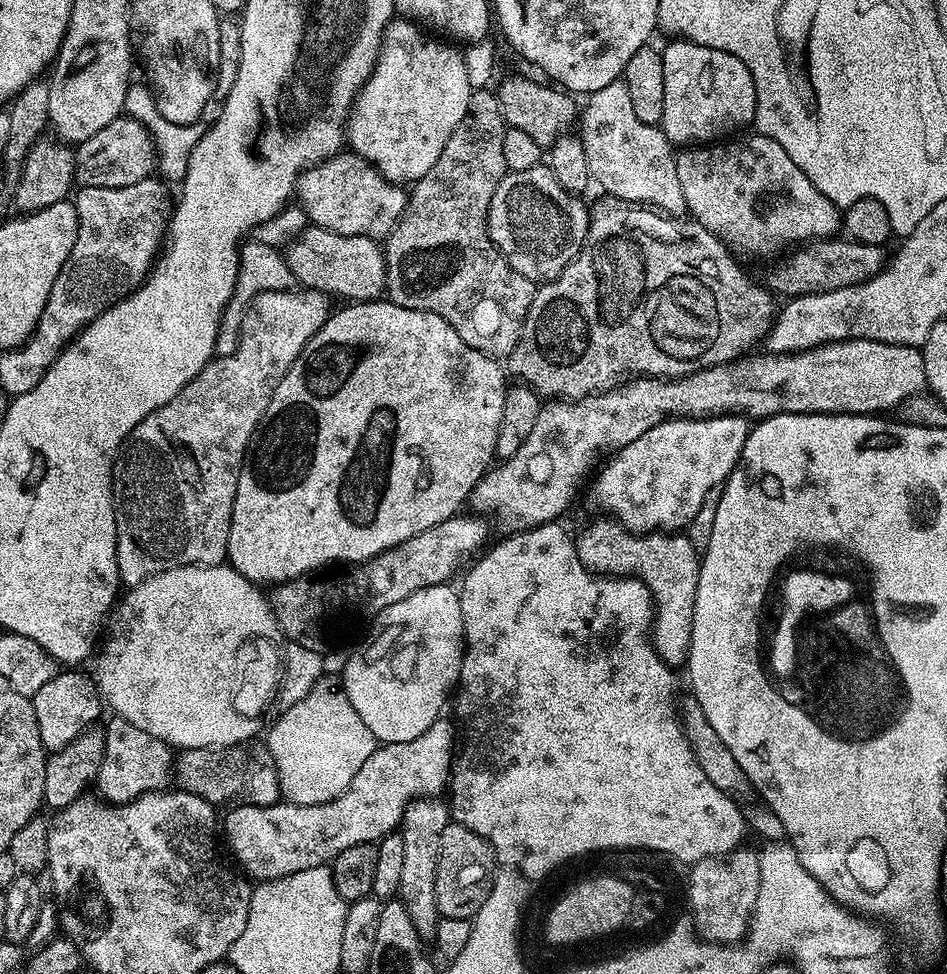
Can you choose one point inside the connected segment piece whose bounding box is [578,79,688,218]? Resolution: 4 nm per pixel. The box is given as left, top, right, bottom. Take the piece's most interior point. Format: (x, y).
(631, 159)

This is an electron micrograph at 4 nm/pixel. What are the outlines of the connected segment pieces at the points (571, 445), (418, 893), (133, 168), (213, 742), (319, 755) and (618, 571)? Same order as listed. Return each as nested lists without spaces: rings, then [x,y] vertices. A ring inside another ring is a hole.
[[[835,340],[833,344],[823,344],[817,348],[812,348],[808,352],[786,352],[783,354],[763,354],[764,356],[752,356],[731,361],[727,364],[715,364],[712,368],[703,368],[697,372],[692,372],[688,376],[679,378],[629,378],[607,392],[597,392],[595,396],[584,396],[575,402],[571,400],[553,399],[541,407],[538,414],[538,422],[534,422],[534,430],[530,430],[530,435],[526,437],[526,442],[518,446],[518,450],[509,460],[500,460],[495,466],[489,467],[474,486],[470,497],[471,511],[476,514],[487,514],[489,517],[497,516],[504,524],[516,524],[521,529],[536,528],[540,524],[551,524],[561,519],[560,515],[572,504],[572,494],[580,484],[580,479],[593,471],[592,463],[596,456],[603,452],[607,454],[615,453],[617,450],[625,448],[634,438],[642,438],[650,426],[659,424],[662,420],[669,418],[679,418],[682,416],[722,416],[725,414],[743,414],[749,418],[767,418],[778,414],[838,414],[839,416],[871,416],[873,414],[888,414],[899,408],[906,398],[917,396],[925,391],[928,379],[926,378],[926,366],[924,365],[924,353],[920,348],[911,348],[905,344],[887,344],[877,340]]]
[[[440,798],[412,800],[404,808],[400,837],[404,844],[404,864],[398,899],[406,906],[414,930],[421,940],[428,942],[436,935],[436,923],[442,919],[434,898],[434,874],[438,862],[438,846],[442,842],[442,830],[450,823],[450,808]]]
[[[127,114],[117,116],[110,126],[98,130],[86,142],[75,145],[75,183],[85,188],[117,188],[134,186],[134,182],[149,179],[157,171],[156,144],[146,126]]]
[[[227,563],[219,564],[187,564],[181,568],[171,568],[165,572],[154,574],[146,578],[140,584],[129,587],[127,591],[119,597],[118,603],[111,609],[106,620],[106,627],[102,632],[104,645],[99,645],[96,660],[96,672],[94,671],[94,683],[97,692],[100,693],[103,703],[108,704],[113,709],[115,715],[126,718],[138,730],[146,730],[146,734],[154,734],[162,742],[172,745],[173,749],[183,750],[185,748],[229,748],[235,744],[247,744],[260,732],[261,721],[254,717],[244,717],[234,708],[234,691],[238,686],[238,680],[242,680],[246,664],[250,664],[250,644],[256,644],[255,638],[282,638],[282,633],[278,622],[272,613],[272,605],[269,597],[264,596],[259,587],[252,581],[238,574]]]
[[[321,678],[301,701],[285,707],[272,724],[266,743],[278,770],[280,795],[289,804],[321,804],[333,800],[354,782],[362,762],[374,754],[378,741],[358,710],[350,706],[339,679]]]
[[[615,518],[596,520],[581,530],[575,537],[576,553],[580,563],[588,567],[589,572],[601,576],[635,576],[648,587],[652,595],[654,615],[652,618],[652,646],[657,654],[670,665],[684,666],[688,662],[690,638],[694,626],[694,598],[698,594],[701,553],[691,544],[686,534],[675,532],[632,532],[624,528]]]

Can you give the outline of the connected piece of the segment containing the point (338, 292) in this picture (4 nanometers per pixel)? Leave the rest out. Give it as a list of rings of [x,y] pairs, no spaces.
[[[308,226],[308,229],[289,246],[288,252],[283,253],[285,262],[290,266],[292,279],[297,285],[313,292],[322,292],[329,298],[341,296],[344,302],[363,302],[365,300],[378,300],[385,295],[386,266],[381,245],[375,240],[365,236],[347,236],[334,234],[325,228]]]

